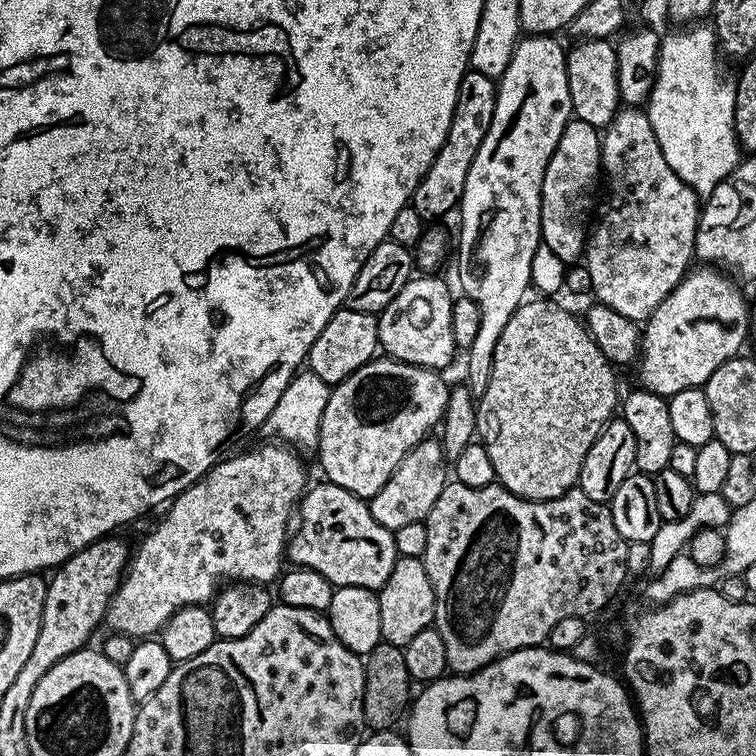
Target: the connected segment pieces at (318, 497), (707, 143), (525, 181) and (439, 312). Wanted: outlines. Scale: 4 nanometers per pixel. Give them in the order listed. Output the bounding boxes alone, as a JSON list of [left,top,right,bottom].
[[286,482,398,590],[646,26,742,198],[454,34,574,398],[378,274,458,370]]

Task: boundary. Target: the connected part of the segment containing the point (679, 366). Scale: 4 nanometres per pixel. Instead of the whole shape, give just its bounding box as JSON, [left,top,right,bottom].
[638,267,748,398]

